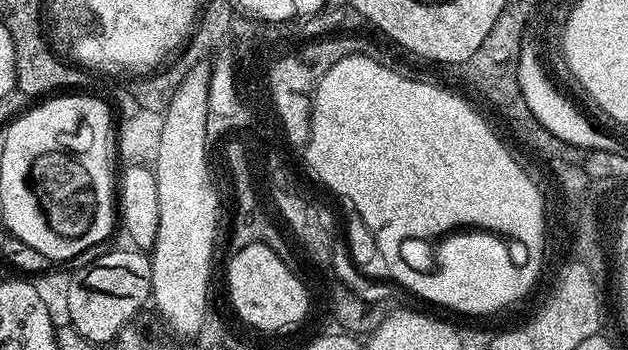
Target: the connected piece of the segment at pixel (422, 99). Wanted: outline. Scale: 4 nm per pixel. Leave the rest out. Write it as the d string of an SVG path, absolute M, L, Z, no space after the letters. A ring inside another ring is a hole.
M350 53L338 65L334 65L320 78L311 97L311 123L309 125L308 146L305 148L302 159L308 162L308 167L333 191L333 196L351 195L353 203L363 212L364 219L371 224L373 235L380 235L384 227L396 227L396 243L404 235L433 235L438 231L451 231L457 223L485 223L486 221L526 221L526 237L524 242L529 246L539 248L540 245L540 201L536 197L536 191L528 179L524 178L516 164L504 154L500 144L489 134L480 118L472 114L464 103L453 99L442 91L434 89L434 85L424 84L422 81L407 79L391 68L384 66L376 57L371 55L356 55Z

